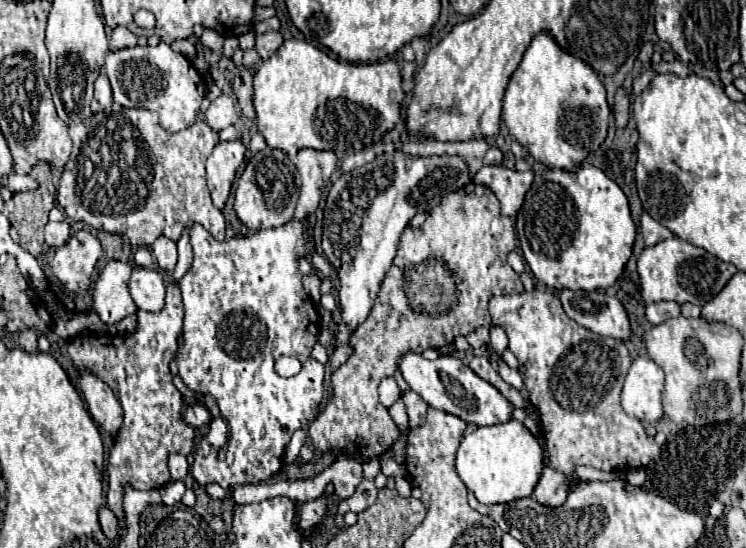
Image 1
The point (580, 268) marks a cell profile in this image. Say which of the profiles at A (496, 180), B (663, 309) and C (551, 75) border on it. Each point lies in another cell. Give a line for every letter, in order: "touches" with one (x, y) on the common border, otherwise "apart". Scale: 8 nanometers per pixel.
A: touches (525, 196)
B: apart
C: touches (565, 169)

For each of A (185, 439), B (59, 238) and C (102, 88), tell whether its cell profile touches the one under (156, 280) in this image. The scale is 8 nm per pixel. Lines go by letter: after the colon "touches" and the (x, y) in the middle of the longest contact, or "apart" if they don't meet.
A: touches (162, 307)
B: apart
C: apart

